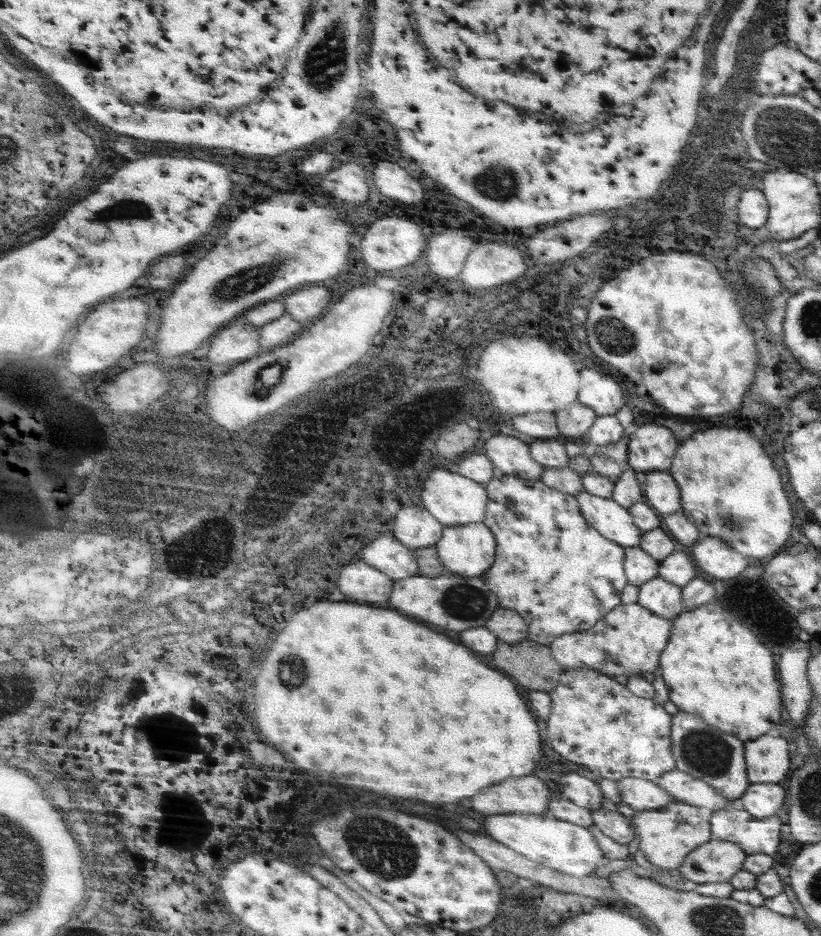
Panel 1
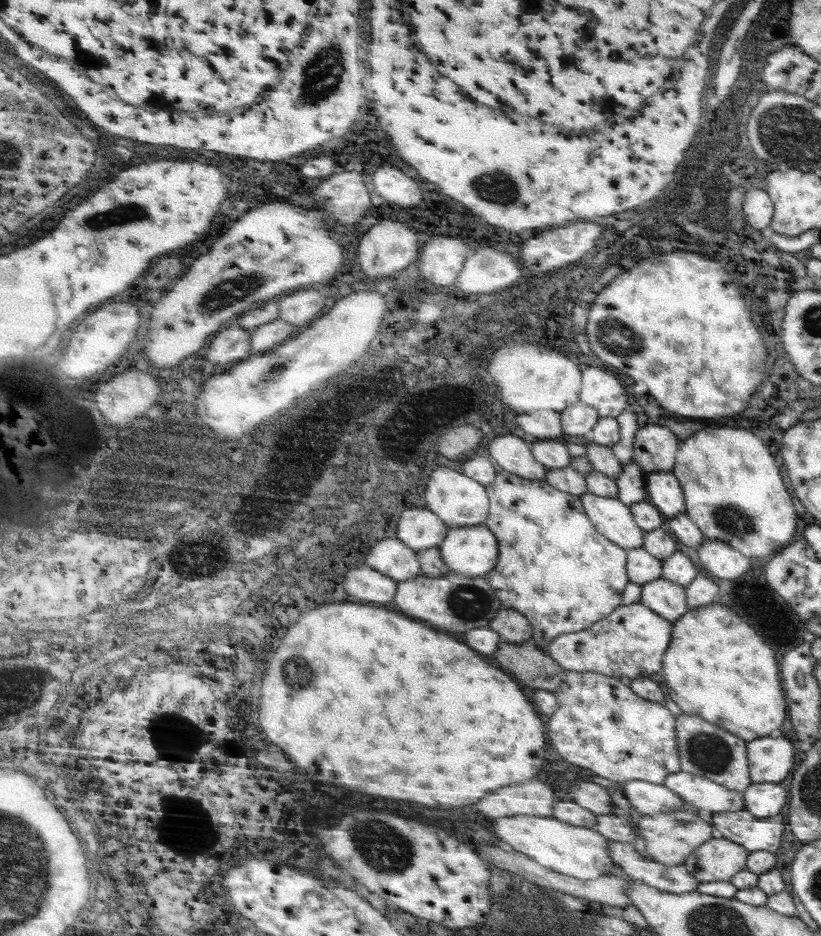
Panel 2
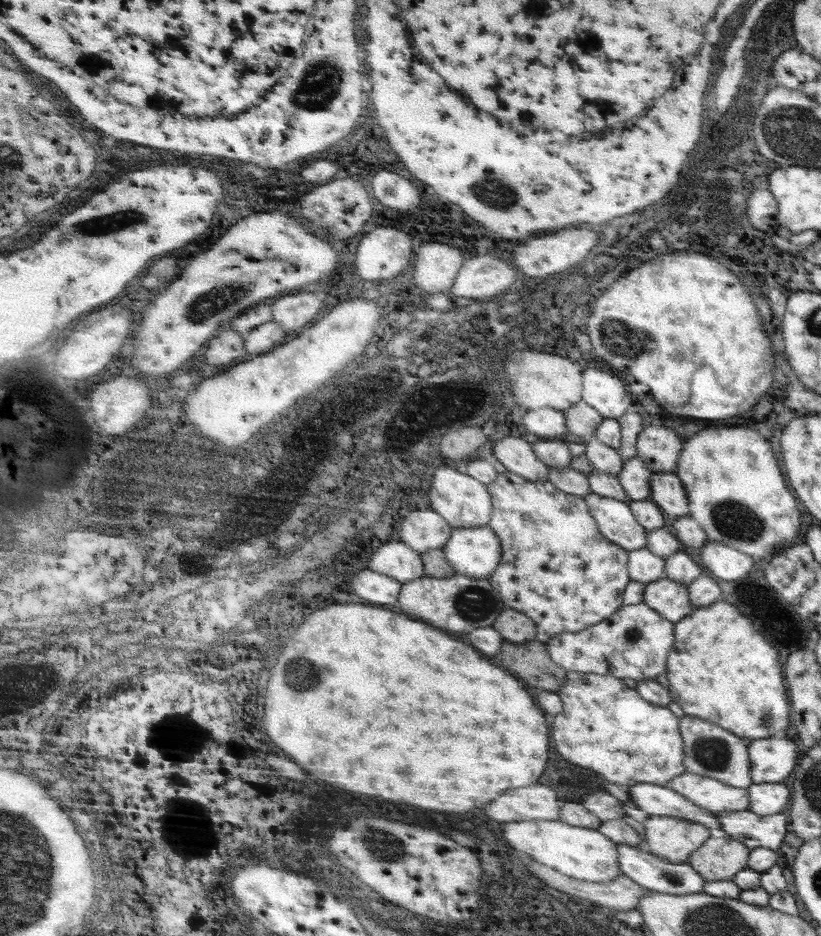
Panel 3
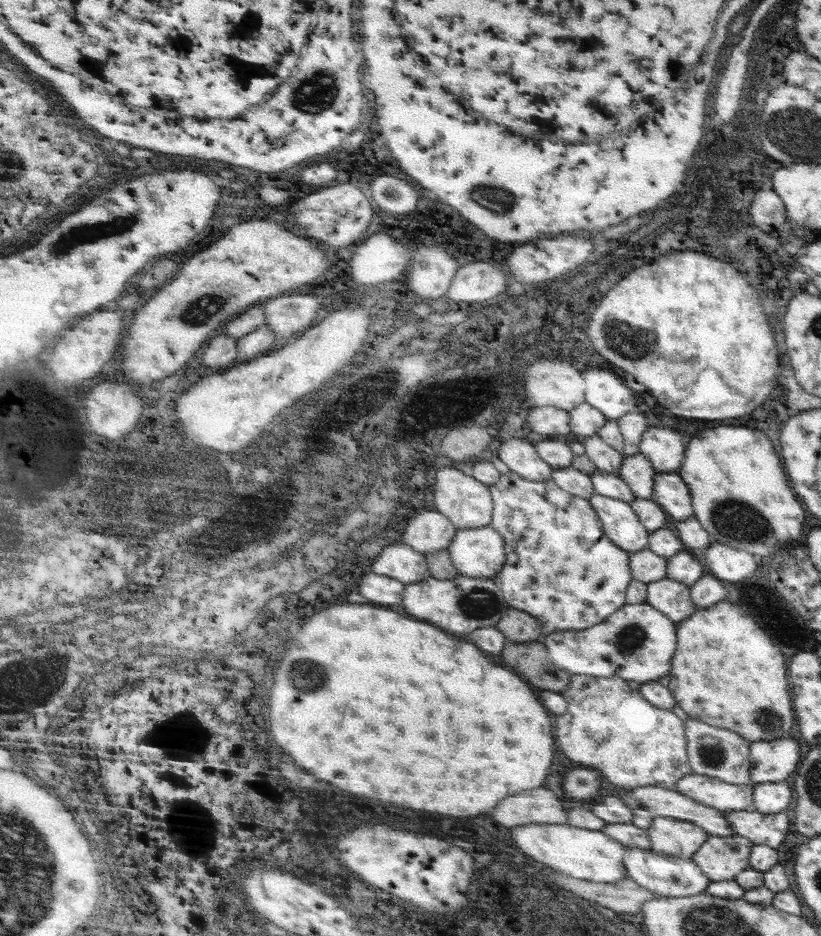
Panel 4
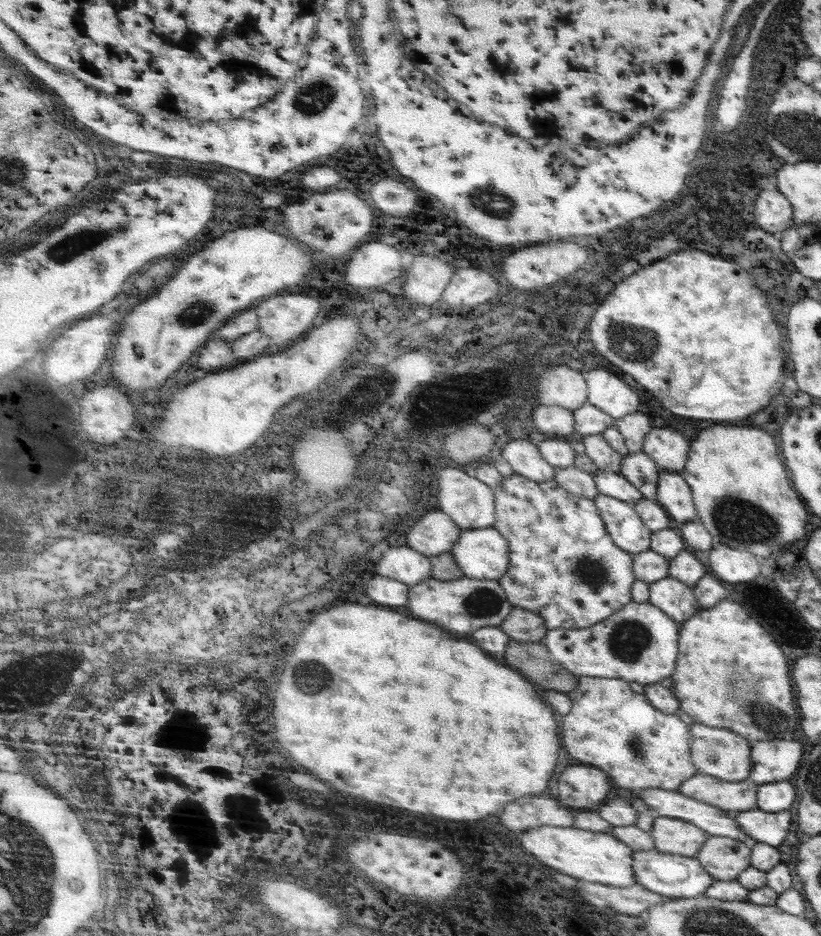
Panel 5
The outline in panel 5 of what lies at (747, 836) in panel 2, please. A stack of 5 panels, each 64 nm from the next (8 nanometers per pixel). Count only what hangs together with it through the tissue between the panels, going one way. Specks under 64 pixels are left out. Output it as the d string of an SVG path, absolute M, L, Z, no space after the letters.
M755 808L749 812L733 814L733 822L739 824L745 836L751 836L761 844L779 848L779 844L789 834L791 820L789 820L789 812L763 812Z

